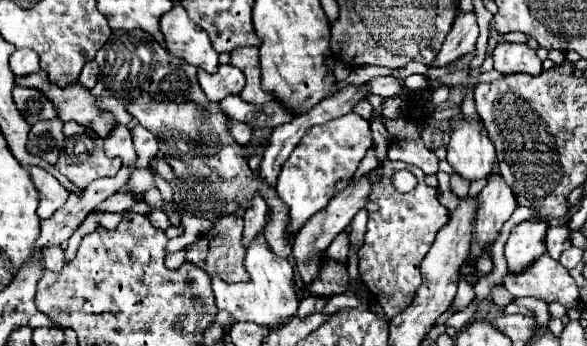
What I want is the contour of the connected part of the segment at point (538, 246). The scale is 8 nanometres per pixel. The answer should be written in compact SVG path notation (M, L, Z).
M530 218L512 228L510 238L506 242L506 262L512 274L524 272L536 258L546 252L546 218Z

